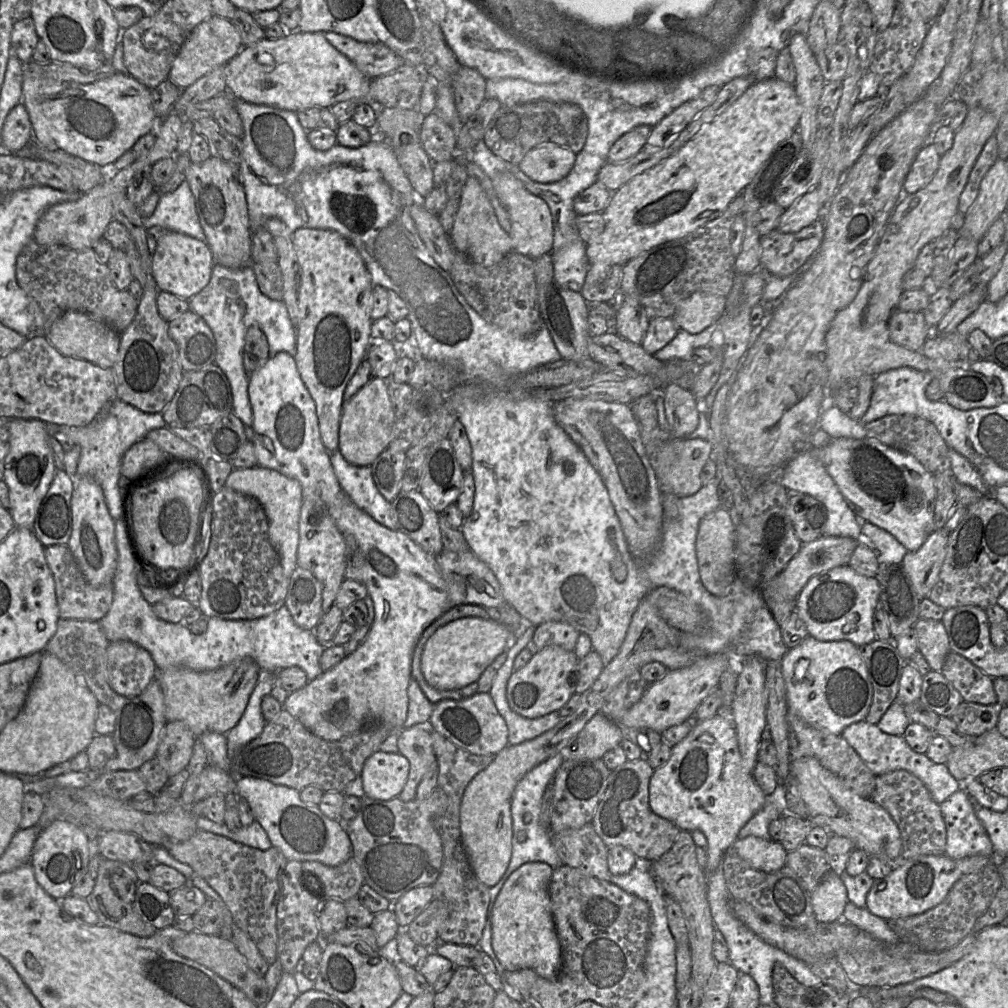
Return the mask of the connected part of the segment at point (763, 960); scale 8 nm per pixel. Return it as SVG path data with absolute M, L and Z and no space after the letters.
M721 867L708 875L707 899L715 927L721 931L727 943L729 950L728 962L739 973L748 974L755 980L759 988L759 1003L761 1005L775 1004L772 981L772 972L775 963L781 963L800 984L806 987L814 987L822 984L820 978L811 971L807 964L762 940L734 915L732 911L732 897L727 888Z

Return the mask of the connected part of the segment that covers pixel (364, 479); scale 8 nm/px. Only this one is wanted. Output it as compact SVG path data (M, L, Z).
M339 450L330 452L336 477L351 500L384 527L397 530L391 502L377 489L370 466L349 463Z

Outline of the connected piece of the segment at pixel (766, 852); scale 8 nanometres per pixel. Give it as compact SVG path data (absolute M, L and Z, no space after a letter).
M747 836L738 838L732 847L740 858L755 869L776 872L786 866L788 852L778 841Z

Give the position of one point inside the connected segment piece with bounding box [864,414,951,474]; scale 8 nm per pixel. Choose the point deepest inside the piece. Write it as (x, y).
(914, 435)

